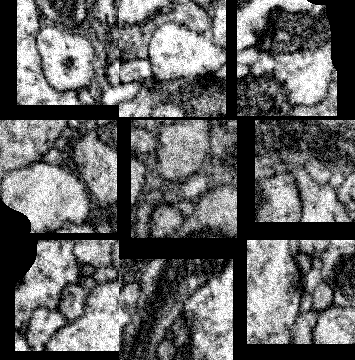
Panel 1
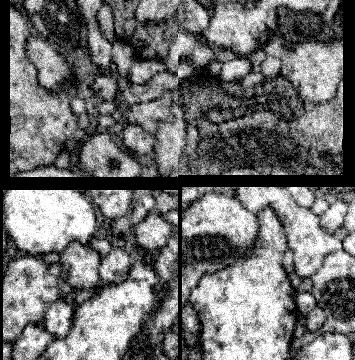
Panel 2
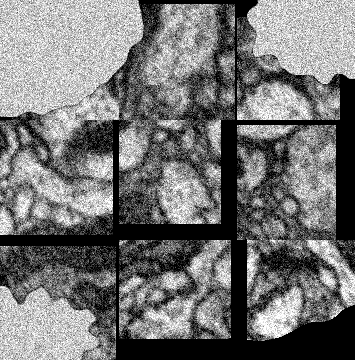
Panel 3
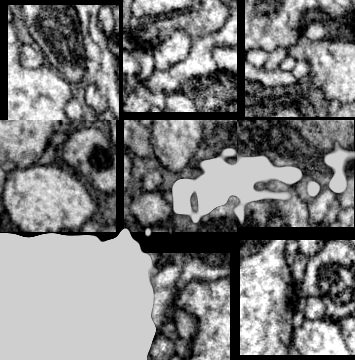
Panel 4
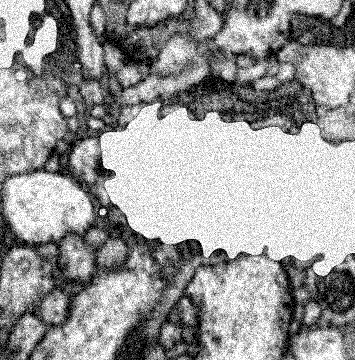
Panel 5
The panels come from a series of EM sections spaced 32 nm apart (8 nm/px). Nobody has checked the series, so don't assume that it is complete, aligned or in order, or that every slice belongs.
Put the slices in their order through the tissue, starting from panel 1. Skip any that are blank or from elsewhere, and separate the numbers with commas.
1, 2, 5, 3, 4

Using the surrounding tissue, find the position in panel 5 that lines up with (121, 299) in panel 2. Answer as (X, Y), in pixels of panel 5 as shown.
(118, 289)

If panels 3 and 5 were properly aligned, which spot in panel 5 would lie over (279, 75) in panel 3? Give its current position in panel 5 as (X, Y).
(21, 243)

